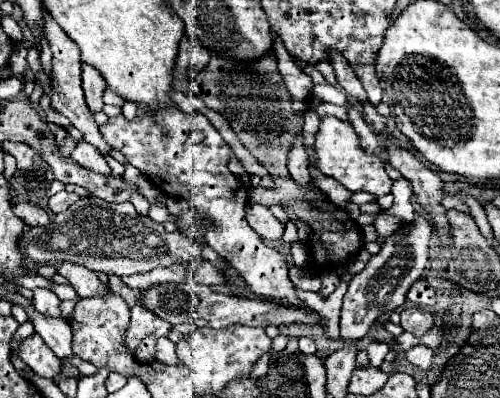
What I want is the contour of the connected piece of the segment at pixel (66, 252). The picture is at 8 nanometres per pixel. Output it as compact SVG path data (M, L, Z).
M85 196L79 198L73 208L53 216L51 224L41 226L41 228L31 228L29 232L25 232L21 236L21 250L25 256L29 256L33 262L39 264L61 264L61 262L75 262L81 264L89 270L95 272L105 272L105 274L145 274L151 272L153 268L159 266L173 266L173 264L183 264L187 266L187 276L193 276L197 266L203 262L201 256L201 244L185 238L181 232L167 232L159 222L151 220L149 216L141 216L137 214L137 210L133 208L131 202L123 202L123 204L109 204L109 202L101 202L99 198L93 196Z

